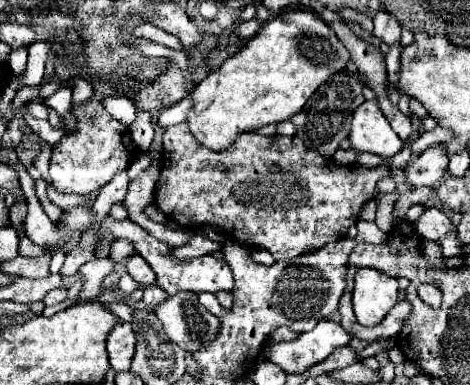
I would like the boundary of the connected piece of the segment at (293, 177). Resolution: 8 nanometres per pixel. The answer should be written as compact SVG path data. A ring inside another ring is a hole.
M186 123L166 127L162 173L156 183L154 203L162 213L180 227L216 225L230 235L230 239L246 247L262 247L272 253L276 261L296 259L308 249L320 249L326 243L344 239L350 225L358 221L360 209L366 201L376 197L376 183L390 175L388 165L366 169L362 165L338 165L334 159L320 155L306 147L296 135L264 137L260 133L242 133L226 151L210 151L200 145Z

